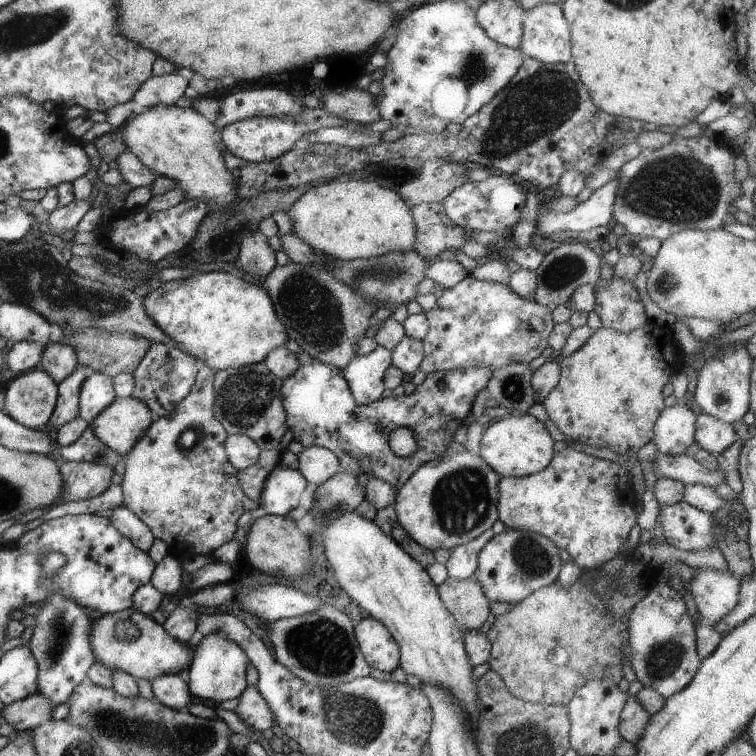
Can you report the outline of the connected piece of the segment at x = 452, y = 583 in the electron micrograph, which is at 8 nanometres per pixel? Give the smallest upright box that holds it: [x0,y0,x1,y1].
[438,576,490,632]

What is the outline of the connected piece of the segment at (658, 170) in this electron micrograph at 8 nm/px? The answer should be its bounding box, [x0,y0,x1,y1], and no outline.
[612,137,741,241]

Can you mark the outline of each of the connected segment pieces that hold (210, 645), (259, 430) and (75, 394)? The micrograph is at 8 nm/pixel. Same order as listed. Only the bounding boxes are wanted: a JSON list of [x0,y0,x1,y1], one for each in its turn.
[[187,632,249,706],[214,362,288,450],[48,365,93,429]]

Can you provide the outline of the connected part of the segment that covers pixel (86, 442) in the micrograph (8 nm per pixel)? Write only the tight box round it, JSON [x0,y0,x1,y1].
[61,425,122,468]

